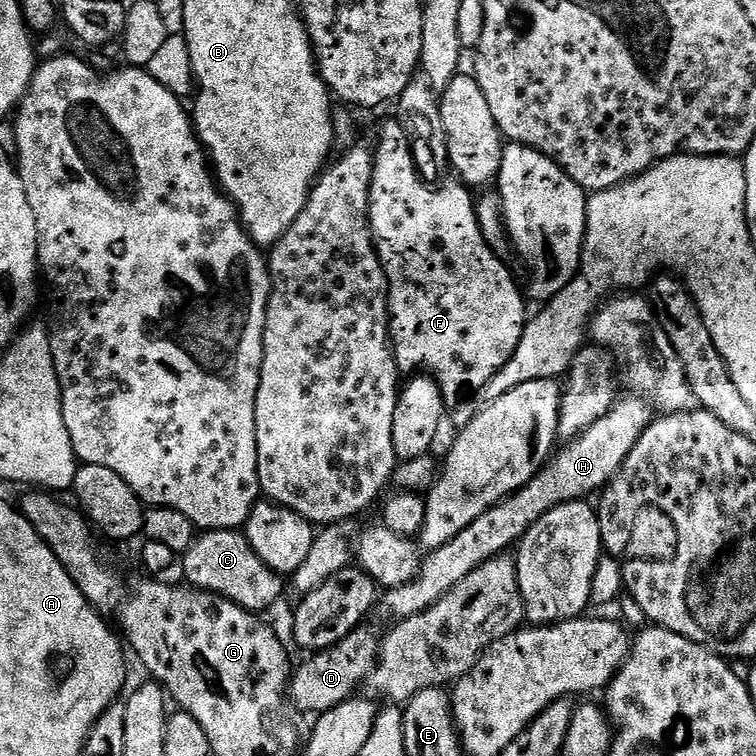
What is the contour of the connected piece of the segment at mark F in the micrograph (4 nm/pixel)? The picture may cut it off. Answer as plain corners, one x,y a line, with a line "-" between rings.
395,119
388,120
380,128
380,137
374,143
374,174
370,182
370,202
368,203
368,221
372,227
372,238
376,242
376,252
380,256
380,262
384,272
388,276
388,312
389,312
389,341
392,345
392,353
396,360
396,367
407,374
426,373
431,376
443,394
443,400
447,407
455,408
478,394
489,384
489,380
508,363
518,342
521,341
525,326
528,321
524,298
516,286
515,280
510,276
504,262
496,256
495,252
485,242
480,227
477,224
475,203
471,191
461,182
455,179
447,179
439,185
429,185
416,173
412,148
408,145
408,135
404,133
404,127

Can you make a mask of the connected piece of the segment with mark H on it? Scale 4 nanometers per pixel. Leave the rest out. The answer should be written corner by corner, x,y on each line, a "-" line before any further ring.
635,394
629,397
629,400
617,399
611,410
598,418
598,422
594,422
594,426
587,428
576,439
567,441
563,445
564,449
561,447
524,488
486,510
482,518
474,518
474,522
470,522
470,526
466,526
462,534
446,542
446,546
431,549
421,559
415,578
397,588
387,589
379,597
378,612
384,616
393,616
393,621
396,622
414,614
422,614
430,606
437,604
451,588
458,586
462,578
478,570
488,560
519,545
530,526
538,522
538,518
566,502
583,500
591,497
591,492
596,494
603,490
614,478
614,474
618,474
622,462
626,462
630,450
634,450
638,438
654,419
654,409
647,400

